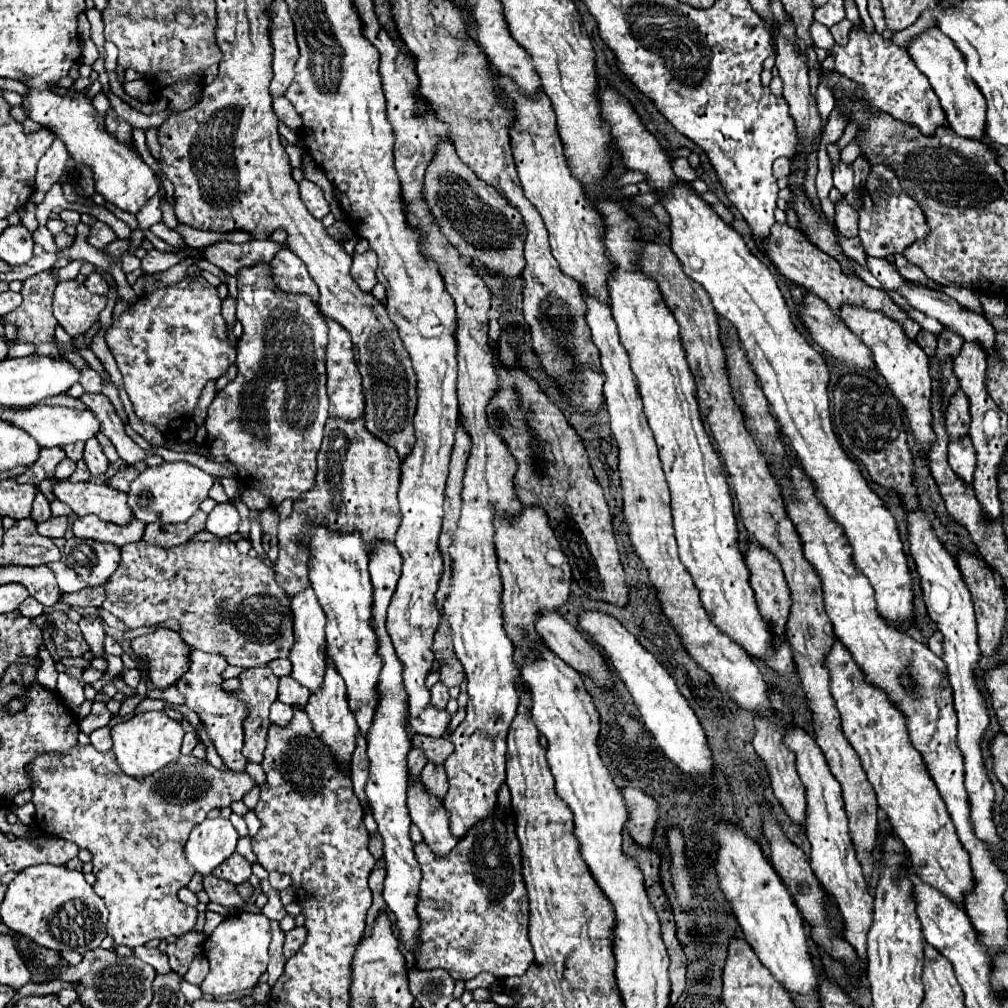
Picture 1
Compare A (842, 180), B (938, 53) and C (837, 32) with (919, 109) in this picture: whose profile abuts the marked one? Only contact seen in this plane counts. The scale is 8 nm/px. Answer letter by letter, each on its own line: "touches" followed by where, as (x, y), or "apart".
A: apart
B: touches (929, 84)
C: touches (847, 39)

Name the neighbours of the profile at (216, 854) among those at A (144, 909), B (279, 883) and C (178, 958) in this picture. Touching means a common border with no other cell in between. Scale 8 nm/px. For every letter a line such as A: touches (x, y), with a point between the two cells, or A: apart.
A: touches (185, 843)
B: apart
C: apart

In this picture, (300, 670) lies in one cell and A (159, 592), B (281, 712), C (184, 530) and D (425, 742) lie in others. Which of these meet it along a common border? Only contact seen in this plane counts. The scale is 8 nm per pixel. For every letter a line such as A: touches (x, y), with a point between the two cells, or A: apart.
A: touches (292, 626)
B: apart
C: apart
D: apart

